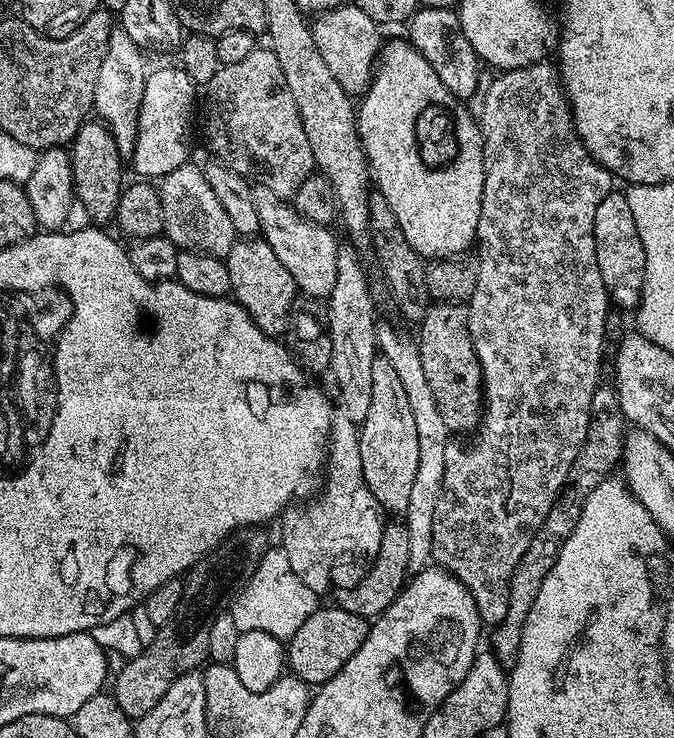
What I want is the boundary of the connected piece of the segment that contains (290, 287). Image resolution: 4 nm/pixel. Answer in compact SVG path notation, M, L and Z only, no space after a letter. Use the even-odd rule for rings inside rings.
M240 238L226 257L230 274L230 296L246 310L248 317L268 336L283 337L288 330L288 318L297 303L298 289L290 270L278 262L274 250L262 238Z

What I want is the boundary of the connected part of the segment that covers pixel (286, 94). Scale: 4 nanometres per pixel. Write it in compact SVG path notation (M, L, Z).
M258 46L247 58L242 58L242 62L234 62L233 64L221 64L220 69L214 74L214 78L210 78L210 82L206 85L208 92L208 117L204 120L204 132L208 135L208 148L214 155L220 159L219 163L223 167L230 169L234 174L243 176L245 181L261 184L268 192L273 192L273 197L279 198L281 201L288 202L295 197L298 186L302 186L302 182L306 182L306 178L313 175L314 165L312 163L312 151L310 150L310 138L306 138L306 130L302 126L302 118L298 114L298 106L294 102L294 94L290 94L290 90L286 86L286 78L282 74L282 66L278 66L278 58L274 58L272 49L267 46Z

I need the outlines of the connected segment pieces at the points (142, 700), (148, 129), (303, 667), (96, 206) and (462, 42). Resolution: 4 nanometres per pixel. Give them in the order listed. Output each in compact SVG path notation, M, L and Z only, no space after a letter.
M260 526L239 528L213 552L188 569L183 577L182 602L178 602L174 618L170 618L170 622L151 633L152 641L148 640L143 645L143 652L139 656L129 659L124 664L125 668L117 674L116 681L110 689L110 695L129 718L139 718L154 710L158 698L166 694L166 690L179 676L197 671L208 660L210 626L217 612L221 611L220 596L234 597L244 584L246 573L251 574L256 569L257 562L263 560L264 553L270 548L268 536L264 531Z
M160 68L145 77L142 100L139 104L139 126L136 131L135 150L130 163L142 178L163 178L189 159L192 122L196 106L196 86L183 68Z
M339 606L333 608L317 607L316 611L298 626L298 630L286 641L286 668L293 676L309 686L319 686L325 684L366 642L370 624L365 617L356 614L350 614L350 610Z
M85 122L81 124L76 137L70 145L70 159L72 162L72 184L75 188L75 199L84 207L84 212L89 216L89 221L111 221L116 215L118 198L122 191L120 184L120 163L122 157L117 150L116 143L104 127L103 123Z
M421 7L412 13L406 24L407 28L407 39L418 50L418 54L422 54L422 58L426 58L430 66L434 66L434 74L442 78L442 86L446 86L450 94L454 94L462 101L467 101L468 96L475 94L476 87L478 92L481 87L482 64L476 59L476 52L470 46L470 42L466 42L466 34L462 34L459 15L453 9Z

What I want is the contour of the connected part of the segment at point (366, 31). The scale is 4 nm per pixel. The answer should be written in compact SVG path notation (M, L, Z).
M350 2L342 7L321 13L315 20L310 26L312 38L330 74L337 79L338 84L346 90L348 95L363 95L371 84L372 74L375 72L382 47L379 25Z

